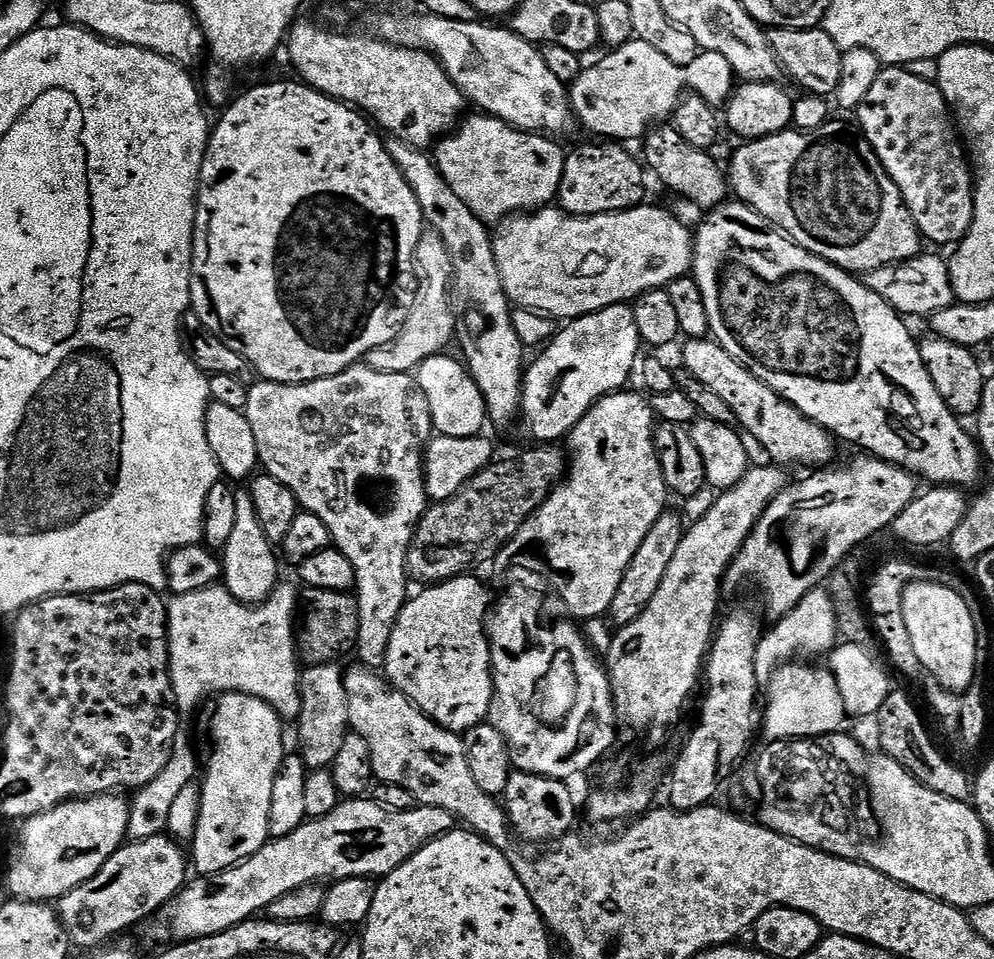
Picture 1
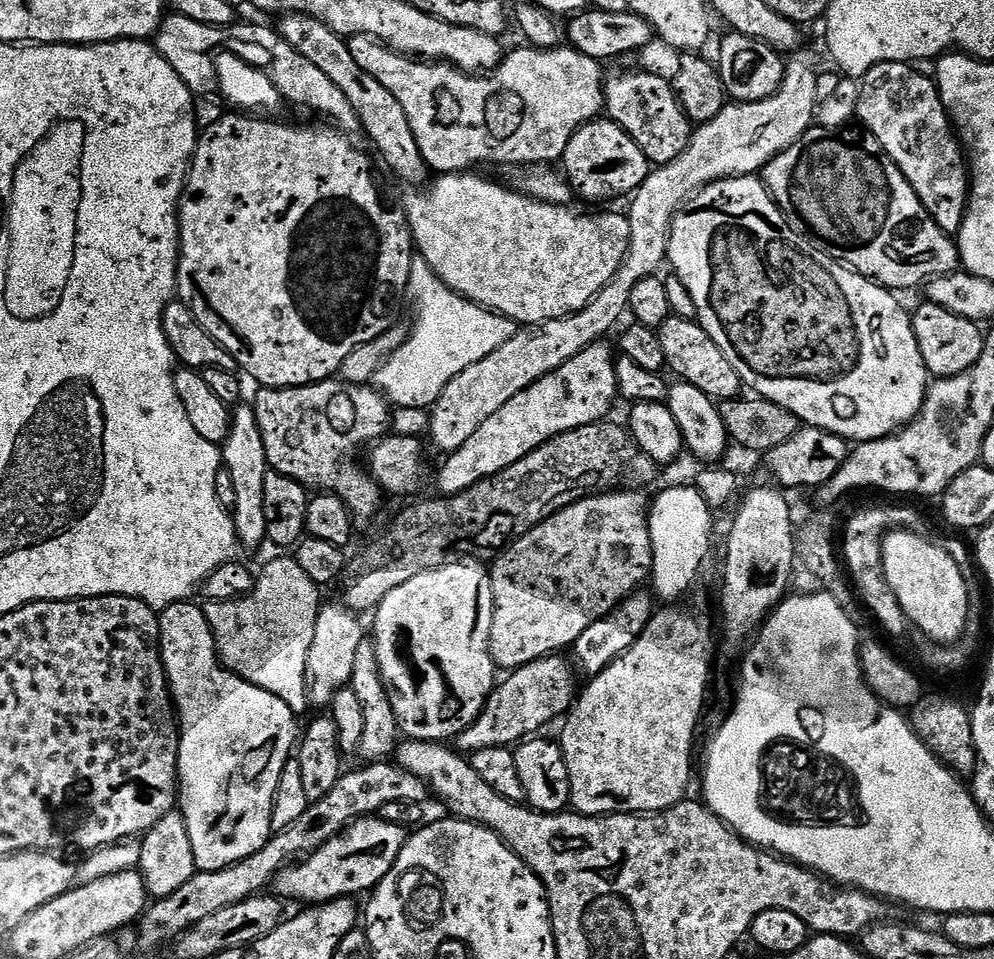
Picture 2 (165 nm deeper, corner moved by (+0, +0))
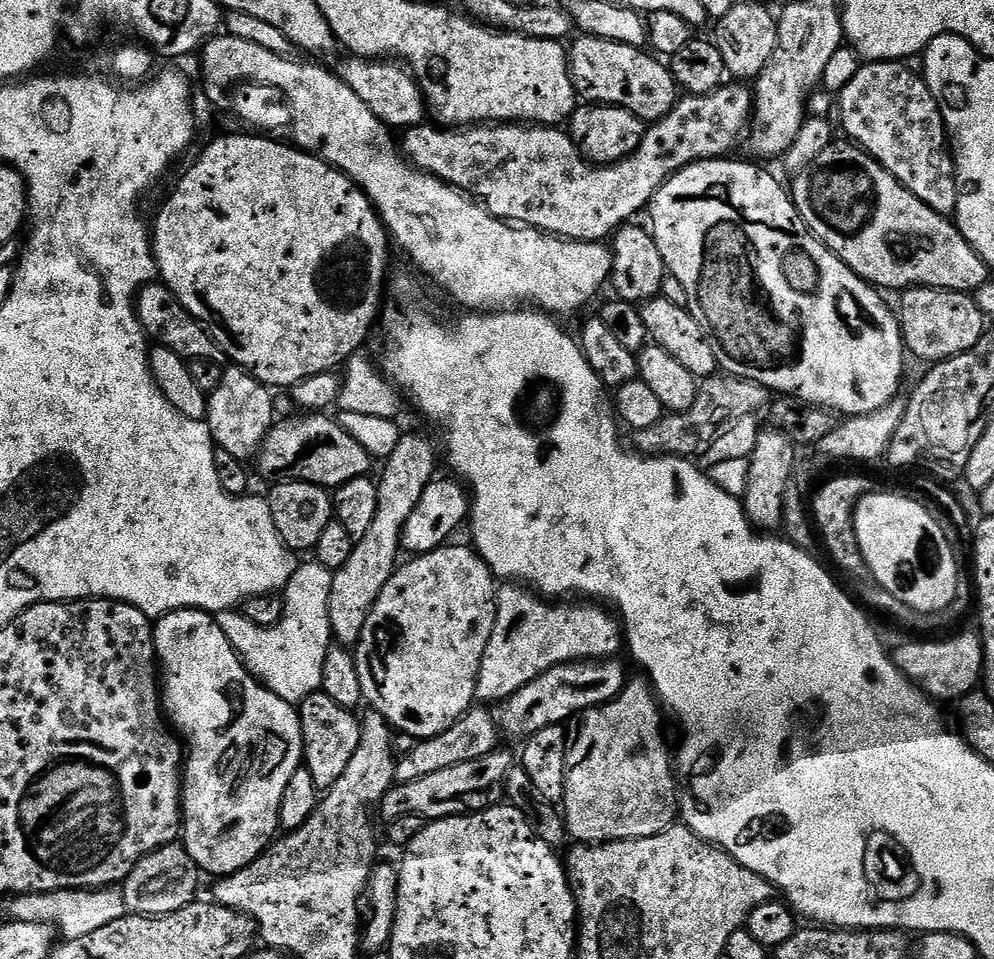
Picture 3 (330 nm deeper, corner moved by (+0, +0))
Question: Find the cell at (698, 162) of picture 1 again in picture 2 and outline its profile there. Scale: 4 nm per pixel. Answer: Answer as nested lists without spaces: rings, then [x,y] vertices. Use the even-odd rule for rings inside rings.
[[[620,72],[617,76],[608,76],[604,85],[604,106],[607,119],[614,121],[634,142],[638,142],[638,150],[646,154],[649,165],[659,166],[666,162],[674,162],[682,150],[690,142],[694,131],[694,125],[688,115],[682,110],[682,106],[676,97],[676,91],[672,89],[671,79],[666,75],[659,76],[656,72]]]

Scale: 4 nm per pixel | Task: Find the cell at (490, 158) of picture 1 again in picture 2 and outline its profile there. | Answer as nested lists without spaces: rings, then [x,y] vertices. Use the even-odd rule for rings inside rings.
[[[353,36],[348,40],[350,55],[354,57],[354,62],[366,70],[366,74],[371,74],[373,78],[378,78],[394,98],[398,98],[398,103],[402,105],[402,110],[406,110],[406,119],[410,122],[410,130],[414,130],[414,138],[418,138],[418,150],[422,150],[422,158],[427,162],[429,169],[436,174],[464,174],[469,170],[476,170],[479,164],[524,164],[520,166],[548,166],[551,160],[563,161],[564,151],[570,142],[570,138],[584,124],[589,124],[591,120],[597,119],[605,111],[604,106],[604,85],[605,77],[600,77],[601,61],[590,58],[586,54],[577,52],[571,46],[561,46],[554,50],[542,50],[531,46],[523,46],[517,52],[512,52],[503,57],[500,65],[491,69],[487,74],[473,74],[464,72],[461,68],[455,68],[452,64],[443,62],[429,62],[423,58],[413,58],[402,56],[379,40],[369,36]]]

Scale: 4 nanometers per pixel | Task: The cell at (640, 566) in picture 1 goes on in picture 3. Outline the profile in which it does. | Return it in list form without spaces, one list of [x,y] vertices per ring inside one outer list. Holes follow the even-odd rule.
[[[620,658],[602,660],[578,660],[559,664],[546,670],[537,680],[522,686],[509,700],[503,701],[504,714],[500,716],[505,731],[512,736],[527,738],[546,726],[567,725],[567,720],[579,717],[592,708],[609,704],[624,689],[630,673],[624,669]]]

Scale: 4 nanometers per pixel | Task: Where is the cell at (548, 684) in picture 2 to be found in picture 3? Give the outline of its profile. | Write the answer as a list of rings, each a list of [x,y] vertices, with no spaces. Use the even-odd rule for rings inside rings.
[[[473,706],[465,712],[464,717],[454,726],[450,726],[442,734],[432,736],[428,740],[413,743],[408,753],[401,755],[396,762],[396,779],[401,784],[414,782],[414,778],[426,778],[426,774],[435,774],[437,770],[446,770],[446,766],[458,766],[462,762],[470,762],[474,758],[482,758],[486,754],[497,751],[502,736],[502,728],[497,717],[492,717],[484,706]]]

